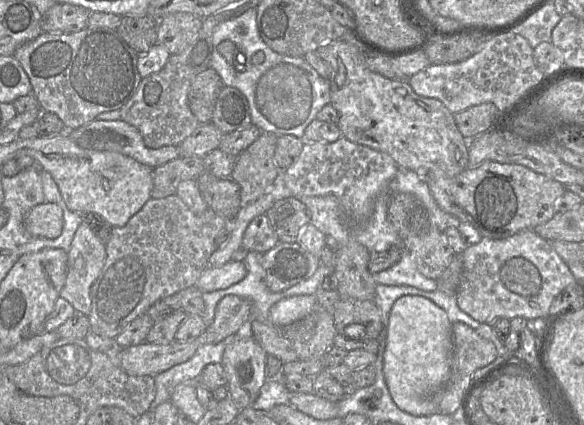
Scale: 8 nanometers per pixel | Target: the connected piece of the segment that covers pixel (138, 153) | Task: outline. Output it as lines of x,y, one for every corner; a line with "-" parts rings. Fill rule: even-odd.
97,120
78,127
67,130
69,138
79,147
96,151
113,151
129,156
136,161
155,168
166,162
179,157
179,147
174,145
162,146
159,148
149,148
145,145
139,130
129,123
119,120

